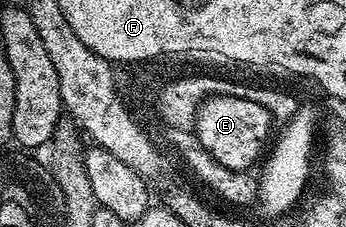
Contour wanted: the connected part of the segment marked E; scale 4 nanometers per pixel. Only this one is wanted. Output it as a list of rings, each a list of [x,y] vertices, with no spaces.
[[[207,96],[198,107],[193,131],[198,132],[197,143],[204,151],[212,156],[218,163],[232,169],[249,169],[249,164],[257,165],[260,160],[257,154],[250,152],[250,144],[254,148],[262,148],[266,144],[266,139],[270,136],[270,126],[272,126],[271,116],[264,106],[257,105],[256,102],[249,101],[248,98],[232,96]]]

